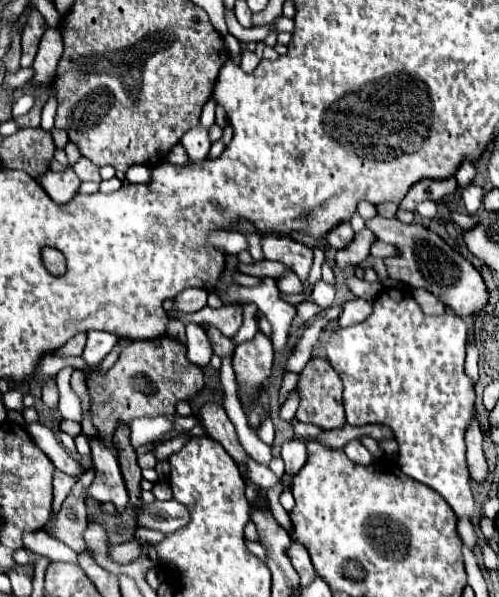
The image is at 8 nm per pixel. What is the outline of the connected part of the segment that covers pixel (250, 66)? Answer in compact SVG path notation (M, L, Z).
M244 50L244 56L242 56L242 64L240 64L240 68L244 70L244 72L254 72L256 70L256 66L260 64L260 58L256 56L256 54L250 54L248 50Z

